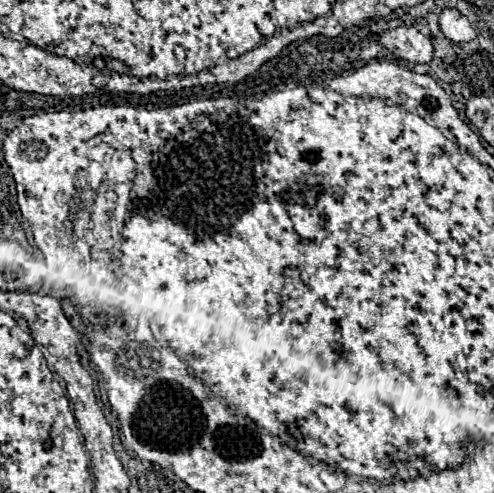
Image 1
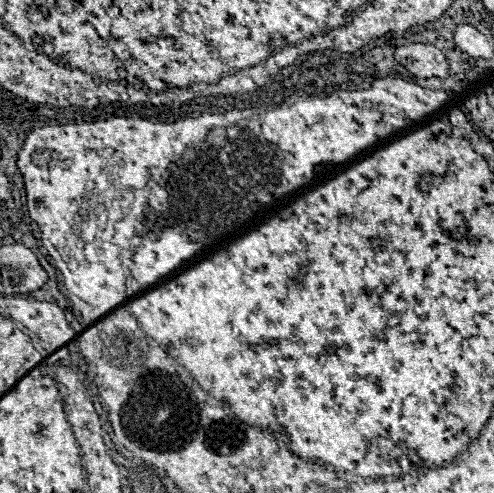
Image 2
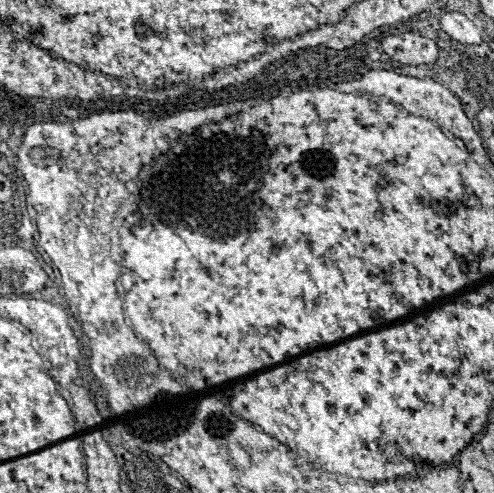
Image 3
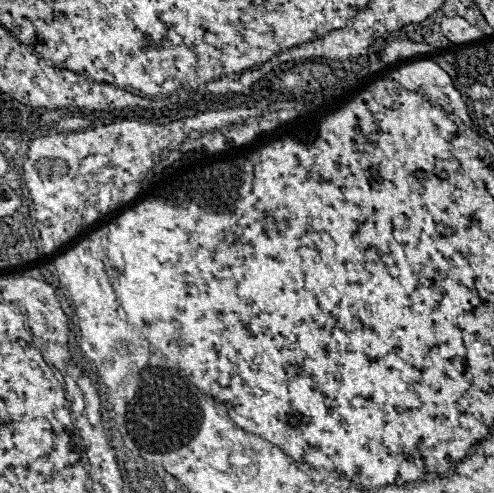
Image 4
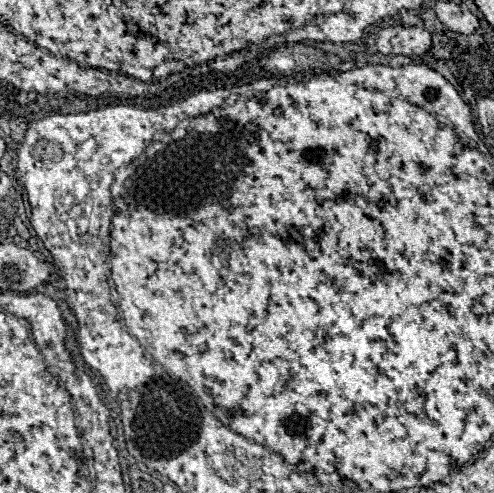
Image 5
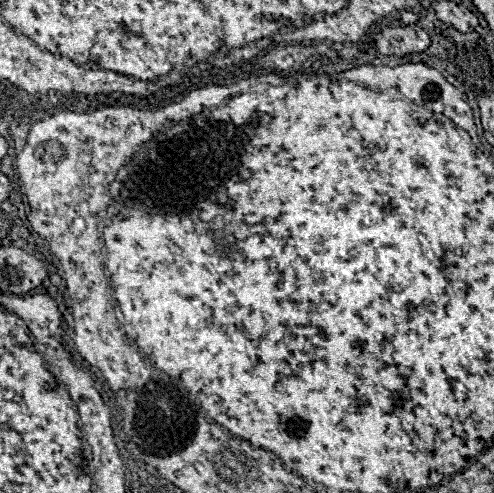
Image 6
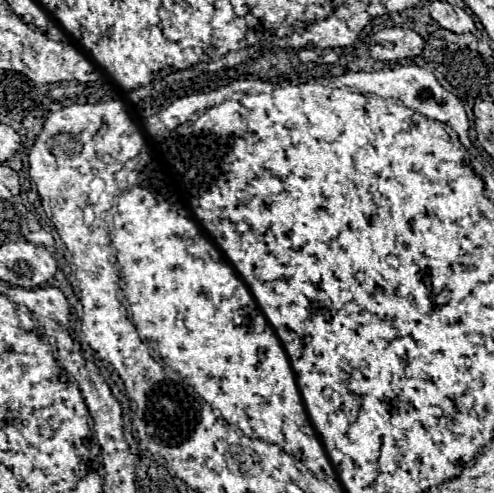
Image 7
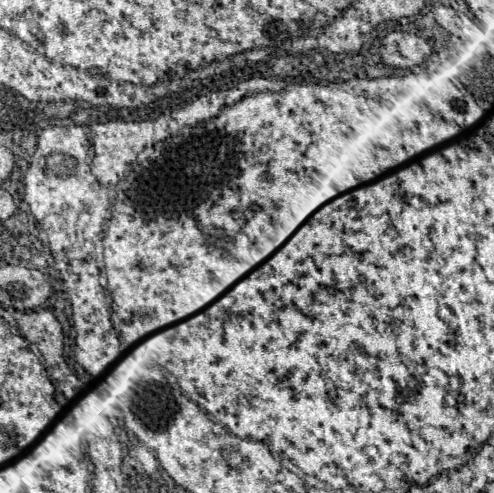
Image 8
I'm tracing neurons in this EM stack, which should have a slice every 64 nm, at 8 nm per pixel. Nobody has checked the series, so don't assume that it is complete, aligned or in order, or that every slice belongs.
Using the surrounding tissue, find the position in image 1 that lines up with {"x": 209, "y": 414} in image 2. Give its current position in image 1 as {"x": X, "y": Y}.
{"x": 219, "y": 421}

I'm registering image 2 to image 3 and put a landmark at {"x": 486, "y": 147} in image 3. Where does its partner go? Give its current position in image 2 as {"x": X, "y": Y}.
{"x": 471, "y": 122}

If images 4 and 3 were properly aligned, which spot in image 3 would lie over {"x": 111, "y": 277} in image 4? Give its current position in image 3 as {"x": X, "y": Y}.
{"x": 121, "y": 298}

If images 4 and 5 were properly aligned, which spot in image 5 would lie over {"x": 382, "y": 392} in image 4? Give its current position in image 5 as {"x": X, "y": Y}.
{"x": 385, "y": 398}

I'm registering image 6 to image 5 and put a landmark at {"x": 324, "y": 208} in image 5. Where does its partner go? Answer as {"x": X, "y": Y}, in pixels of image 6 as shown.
{"x": 324, "y": 208}

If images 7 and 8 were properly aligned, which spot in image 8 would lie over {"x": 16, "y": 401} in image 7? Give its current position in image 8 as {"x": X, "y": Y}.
{"x": 13, "y": 422}

